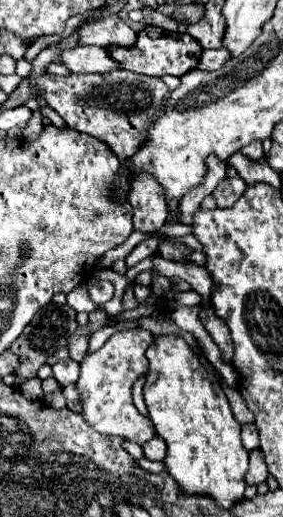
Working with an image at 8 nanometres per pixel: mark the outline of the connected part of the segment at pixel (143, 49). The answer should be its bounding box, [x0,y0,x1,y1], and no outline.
[109,27,203,77]

